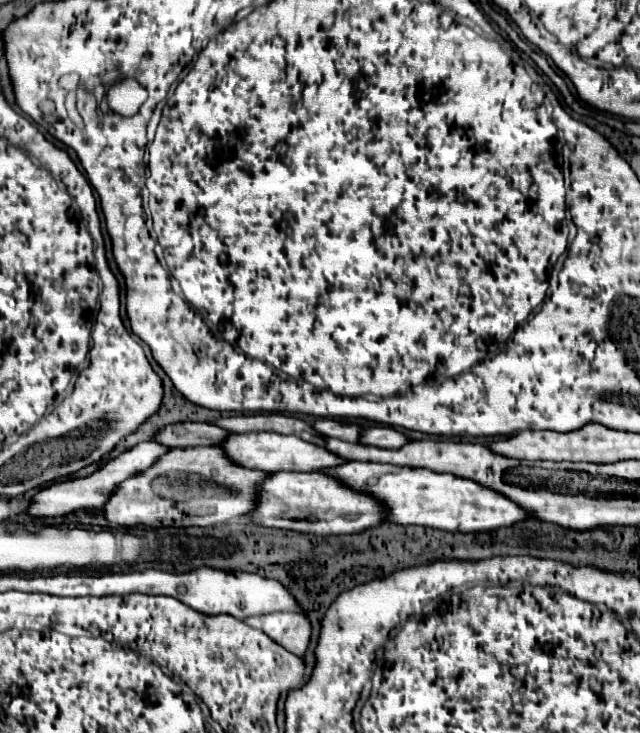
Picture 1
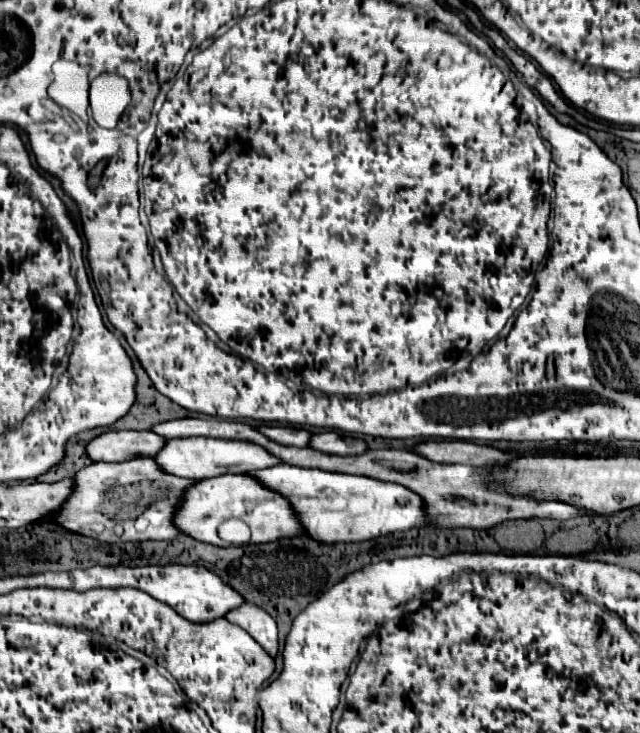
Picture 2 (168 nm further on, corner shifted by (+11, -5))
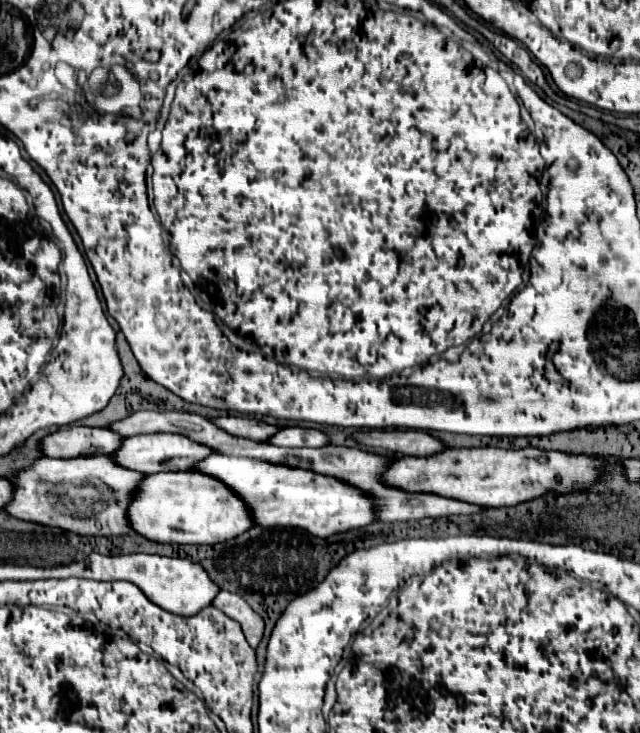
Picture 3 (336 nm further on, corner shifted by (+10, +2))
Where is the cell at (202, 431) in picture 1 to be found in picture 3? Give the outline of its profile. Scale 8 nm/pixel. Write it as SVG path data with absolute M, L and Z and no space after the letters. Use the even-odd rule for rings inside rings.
M70 426L62 428L42 440L42 450L50 458L74 458L74 456L94 456L110 454L118 450L124 436L110 428L92 426Z

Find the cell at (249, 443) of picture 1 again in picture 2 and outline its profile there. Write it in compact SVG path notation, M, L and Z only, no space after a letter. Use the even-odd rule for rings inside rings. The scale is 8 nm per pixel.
M205 437L169 439L161 447L161 451L153 457L153 461L163 473L185 479L209 479L227 473L245 473L245 471L277 465L277 459L273 459L273 455L267 455L267 451L261 451L261 447L253 443L221 441L221 439L205 439Z

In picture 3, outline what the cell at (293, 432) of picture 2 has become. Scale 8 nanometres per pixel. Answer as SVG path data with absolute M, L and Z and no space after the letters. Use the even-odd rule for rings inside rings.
M222 416L222 418L214 418L212 422L216 426L220 424L220 428L224 428L226 432L232 432L234 436L254 438L254 440L262 440L262 442L280 430L280 426L266 424L266 422L254 420L254 418L238 418L238 416Z

